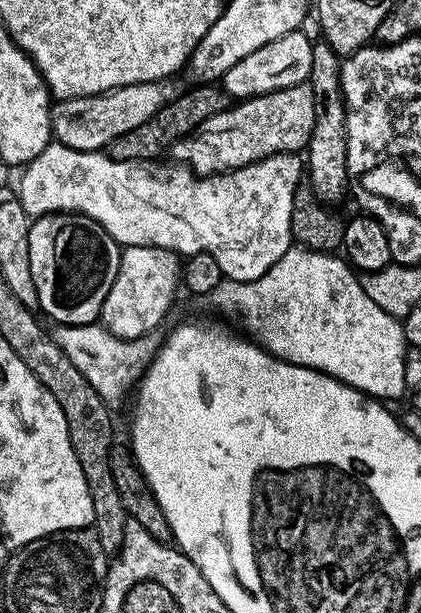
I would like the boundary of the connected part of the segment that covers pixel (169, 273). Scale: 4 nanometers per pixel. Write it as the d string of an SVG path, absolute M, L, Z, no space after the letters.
M126 246L119 258L117 279L105 295L105 303L99 312L101 324L121 339L137 339L156 332L155 328L167 317L175 292L181 289L180 254L161 247Z

